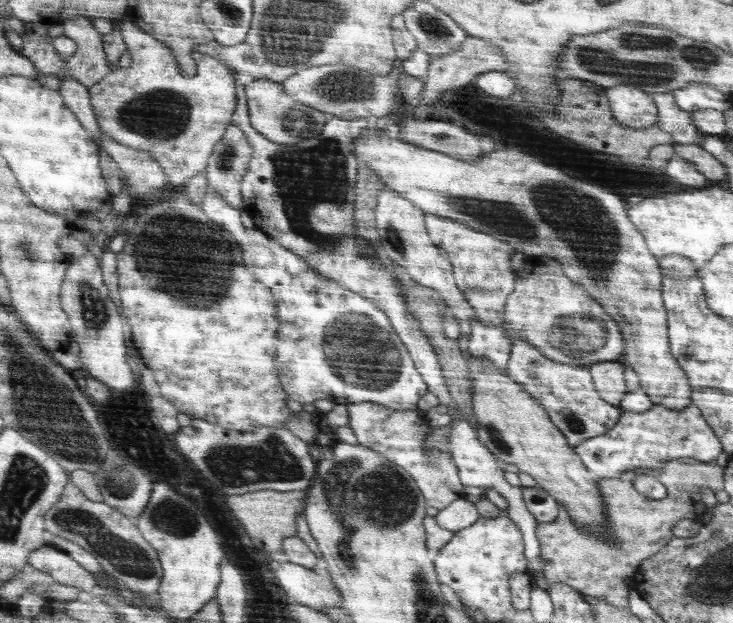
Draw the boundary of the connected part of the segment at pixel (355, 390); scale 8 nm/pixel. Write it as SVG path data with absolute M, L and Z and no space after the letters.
M206 192L200 207L212 222L228 230L238 240L238 244L242 244L242 250L246 252L242 258L246 260L246 264L250 264L250 268L254 268L254 276L258 276L258 280L262 280L268 288L274 288L274 300L278 300L278 317L282 316L279 328L284 328L286 332L280 332L282 336L278 340L278 378L282 380L282 384L286 384L286 394L290 396L290 400L304 404L326 398L335 405L382 403L399 411L418 409L418 404L422 404L422 396L430 392L430 384L425 384L421 374L417 372L416 361L398 337L389 314L378 309L368 297L322 276L322 273L314 272L315 269L306 264L301 256L290 252L272 237L268 238L267 233L244 227L240 221L240 210L217 192Z

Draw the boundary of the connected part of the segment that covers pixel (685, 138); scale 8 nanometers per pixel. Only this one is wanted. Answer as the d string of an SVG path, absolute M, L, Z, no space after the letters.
M672 92L652 94L657 106L658 128L673 136L675 143L701 146L705 135L694 123L692 114L680 109Z

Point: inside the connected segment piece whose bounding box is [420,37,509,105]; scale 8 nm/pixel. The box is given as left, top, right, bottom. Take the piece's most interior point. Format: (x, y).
(475, 56)

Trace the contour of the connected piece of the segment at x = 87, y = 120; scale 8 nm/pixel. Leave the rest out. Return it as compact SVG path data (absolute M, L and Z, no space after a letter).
M70 75L63 78L60 91L65 96L68 107L77 113L78 120L81 121L89 135L93 137L93 141L99 146L101 127L97 123L89 88L80 84L74 75Z

